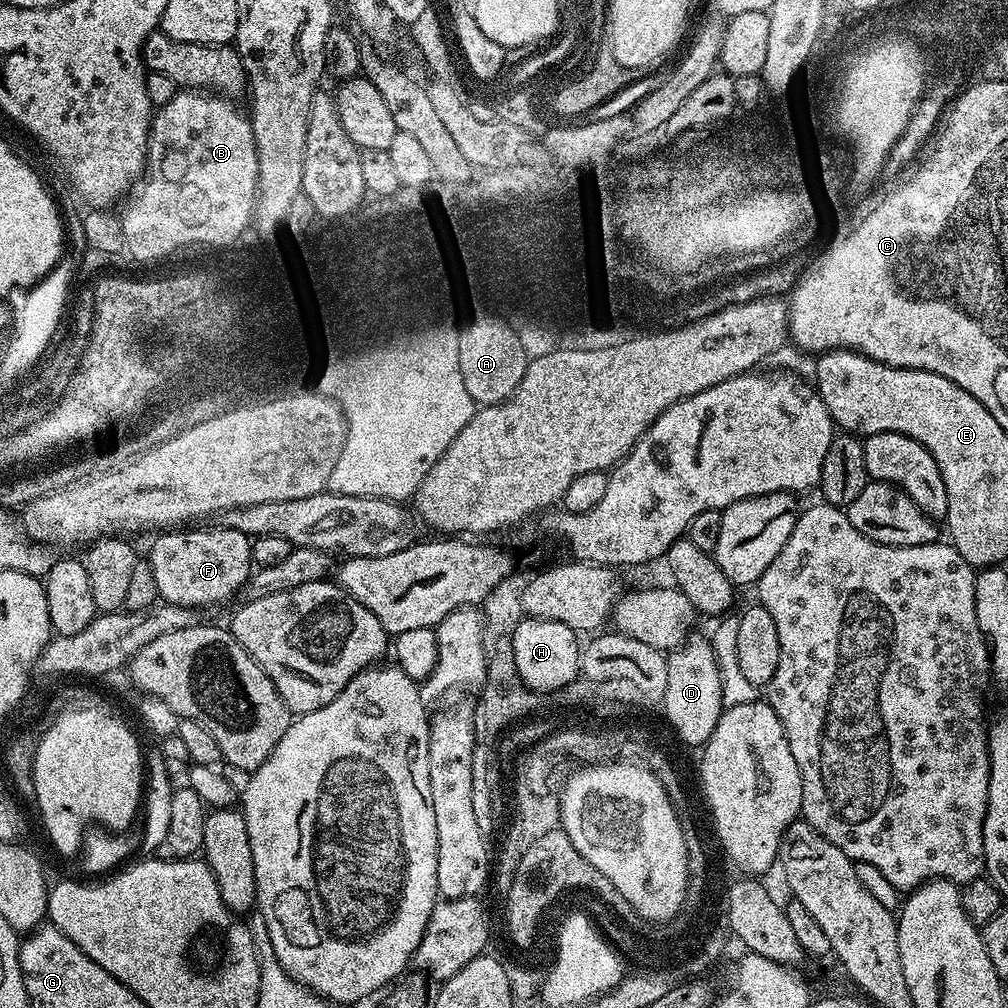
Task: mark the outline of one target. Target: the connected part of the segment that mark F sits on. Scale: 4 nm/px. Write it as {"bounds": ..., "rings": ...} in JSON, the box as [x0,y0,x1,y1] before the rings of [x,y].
{"bounds":[146,526,254,610],"rings":[[[215,526],[216,528],[196,528],[193,532],[184,532],[188,530],[168,530],[160,536],[152,544],[152,549],[146,552],[146,558],[150,562],[150,570],[154,570],[154,579],[158,582],[158,594],[160,600],[166,604],[177,604],[183,608],[195,608],[197,610],[205,610],[211,604],[224,604],[231,596],[235,597],[240,591],[240,587],[248,581],[248,577],[252,575],[254,571],[254,565],[252,562],[252,540],[246,535],[242,534],[238,530],[233,528],[226,528],[223,526]]]}

